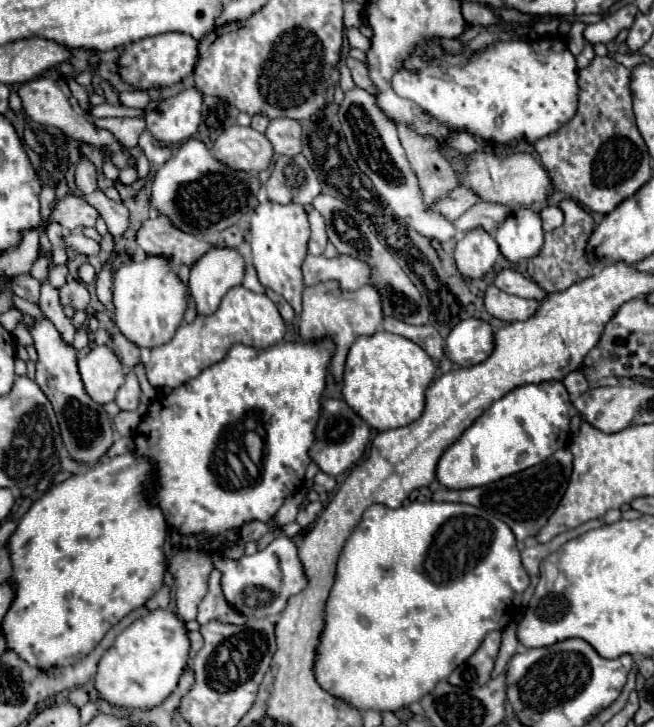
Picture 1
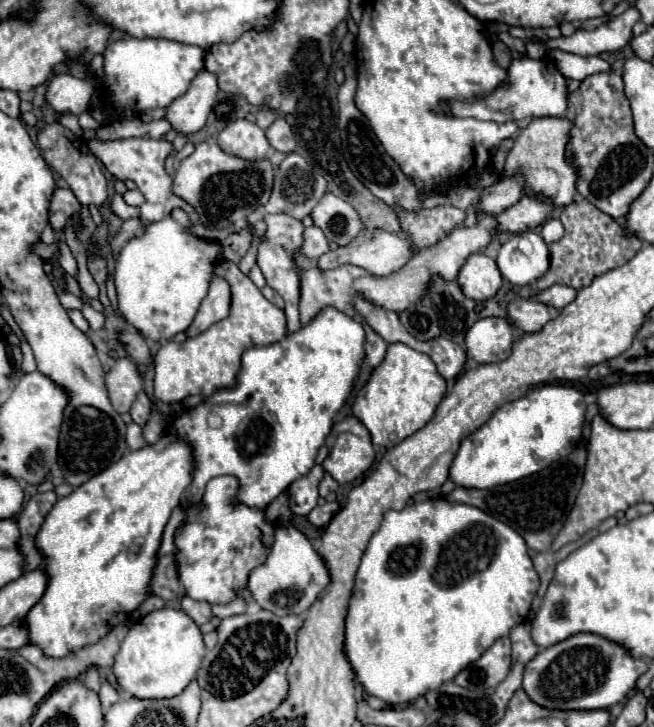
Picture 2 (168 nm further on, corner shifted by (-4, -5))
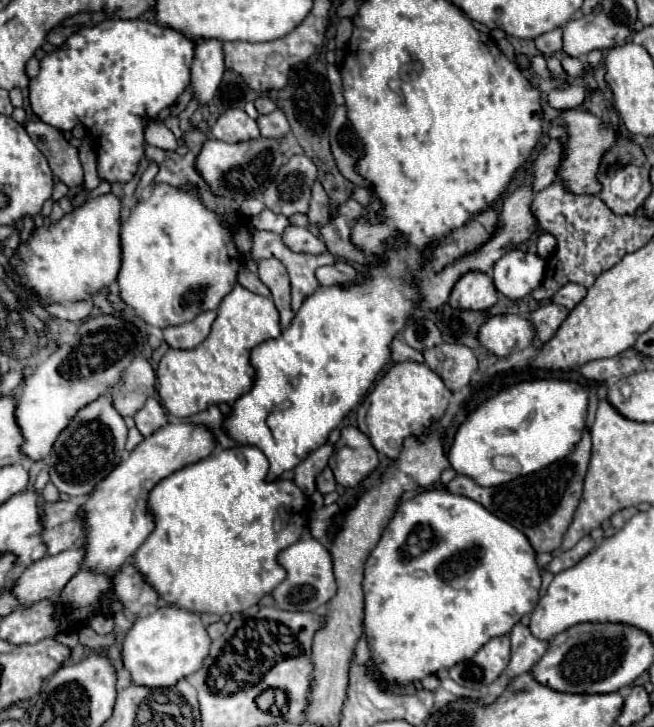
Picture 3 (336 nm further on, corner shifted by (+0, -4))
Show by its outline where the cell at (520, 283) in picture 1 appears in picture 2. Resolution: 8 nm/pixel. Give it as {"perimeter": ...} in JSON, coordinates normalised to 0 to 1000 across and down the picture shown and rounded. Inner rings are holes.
{"perimeter":[[[841,393],[823,404],[817,404],[810,413],[820,413],[820,415],[832,415],[835,421],[847,421],[853,426],[859,426],[865,418],[872,418],[881,407],[881,399],[872,396],[872,393]]]}

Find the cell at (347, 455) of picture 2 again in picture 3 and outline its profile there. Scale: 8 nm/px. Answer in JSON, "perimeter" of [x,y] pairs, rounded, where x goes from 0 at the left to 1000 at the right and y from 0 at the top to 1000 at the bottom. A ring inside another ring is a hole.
{"perimeter":[[[526,587],[505,637],[514,662],[526,670],[544,670],[578,640],[578,623],[563,601],[544,587]]]}

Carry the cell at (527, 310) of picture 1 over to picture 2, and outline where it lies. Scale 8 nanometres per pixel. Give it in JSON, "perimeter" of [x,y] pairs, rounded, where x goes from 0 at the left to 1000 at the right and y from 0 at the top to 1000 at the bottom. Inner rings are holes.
{"perimeter":[[[789,410],[774,421],[777,435],[783,443],[798,451],[801,457],[823,457],[835,443],[847,440],[856,429],[844,421],[826,418],[826,415],[810,415],[801,410]]]}

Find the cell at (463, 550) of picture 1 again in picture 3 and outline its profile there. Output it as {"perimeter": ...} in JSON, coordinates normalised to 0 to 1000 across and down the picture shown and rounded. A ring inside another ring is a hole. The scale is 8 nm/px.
{"perimeter":[[[682,673],[645,675],[633,686],[621,689],[621,692],[612,692],[599,717],[593,719],[590,730],[584,733],[581,747],[575,750],[575,755],[566,761],[566,766],[560,772],[560,785],[557,785],[557,843],[560,843],[557,846],[557,871],[563,876],[563,887],[572,898],[575,920],[590,937],[599,937],[599,939],[609,939],[609,942],[624,942],[630,937],[639,937],[639,934],[651,931],[651,928],[685,923],[691,915],[697,915],[703,909],[713,909],[716,904],[725,904],[725,898],[740,884],[746,884],[752,876],[777,873],[780,865],[804,843],[810,843],[817,838],[817,832],[826,824],[823,813],[826,813],[826,783],[823,783],[823,774],[820,774],[820,758],[813,755],[813,750],[810,750],[807,739],[801,739],[801,733],[795,733],[789,725],[783,725],[771,714],[761,714],[746,700],[740,700],[734,692],[728,692],[716,684],[685,678]],[[639,725],[657,728],[661,736],[657,733],[639,736]]]}

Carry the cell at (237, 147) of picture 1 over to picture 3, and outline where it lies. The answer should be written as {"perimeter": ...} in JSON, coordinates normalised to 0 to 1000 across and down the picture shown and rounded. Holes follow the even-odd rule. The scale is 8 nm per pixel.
{"perimeter":[[[349,150],[343,153],[333,166],[324,172],[324,186],[346,197],[364,197],[364,194],[382,194],[394,191],[398,180],[388,164],[376,158],[373,150]]]}

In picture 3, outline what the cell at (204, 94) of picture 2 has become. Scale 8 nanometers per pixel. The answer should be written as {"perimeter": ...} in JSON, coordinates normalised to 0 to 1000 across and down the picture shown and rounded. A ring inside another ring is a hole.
{"perimeter":[[[306,54],[297,65],[294,87],[294,122],[306,142],[318,142],[343,103],[343,70],[336,54]]]}

